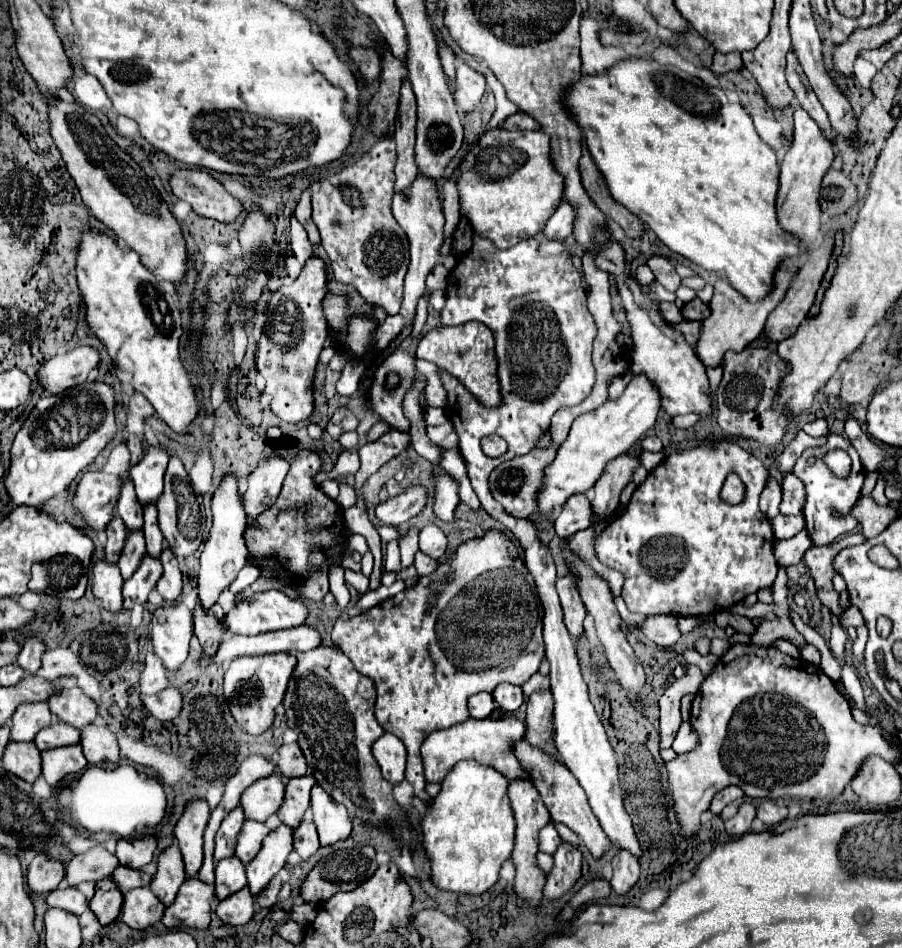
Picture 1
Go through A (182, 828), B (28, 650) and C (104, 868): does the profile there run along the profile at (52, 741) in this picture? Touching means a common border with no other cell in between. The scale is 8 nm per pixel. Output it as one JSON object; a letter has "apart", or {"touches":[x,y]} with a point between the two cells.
{"A":"apart","B":"apart","C":"apart"}

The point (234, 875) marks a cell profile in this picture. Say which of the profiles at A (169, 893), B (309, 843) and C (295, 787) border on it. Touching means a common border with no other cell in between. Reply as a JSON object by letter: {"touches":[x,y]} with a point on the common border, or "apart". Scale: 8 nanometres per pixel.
{"A":"apart","B":"apart","C":"apart"}

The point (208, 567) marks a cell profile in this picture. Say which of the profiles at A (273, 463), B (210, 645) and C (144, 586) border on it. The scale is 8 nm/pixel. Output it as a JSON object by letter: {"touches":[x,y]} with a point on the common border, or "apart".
{"A":{"touches":[244,508]},"B":{"touches":[208,608]},"C":"apart"}

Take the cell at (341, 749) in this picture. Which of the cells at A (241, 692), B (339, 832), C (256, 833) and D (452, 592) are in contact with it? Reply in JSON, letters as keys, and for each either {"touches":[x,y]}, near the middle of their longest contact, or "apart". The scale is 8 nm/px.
{"A":{"touches":[290,678]},"B":{"touches":[334,798]},"C":"apart","D":{"touches":[368,677]}}

